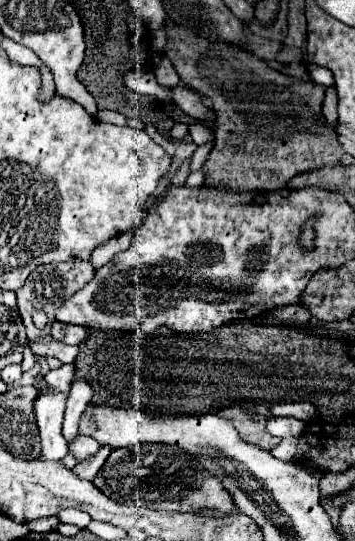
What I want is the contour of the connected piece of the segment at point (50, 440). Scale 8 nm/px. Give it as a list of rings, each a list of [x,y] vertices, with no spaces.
[[[62,364],[46,374],[46,388],[34,400],[34,414],[40,428],[42,452],[38,460],[58,462],[68,454],[68,442],[62,436],[64,408],[74,380],[74,364]]]

